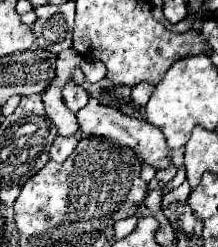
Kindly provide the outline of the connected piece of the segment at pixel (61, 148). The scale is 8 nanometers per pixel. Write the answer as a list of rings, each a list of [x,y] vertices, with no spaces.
[[[71,135],[71,137],[57,137],[49,149],[49,157],[57,163],[63,163],[77,147],[77,137]]]

